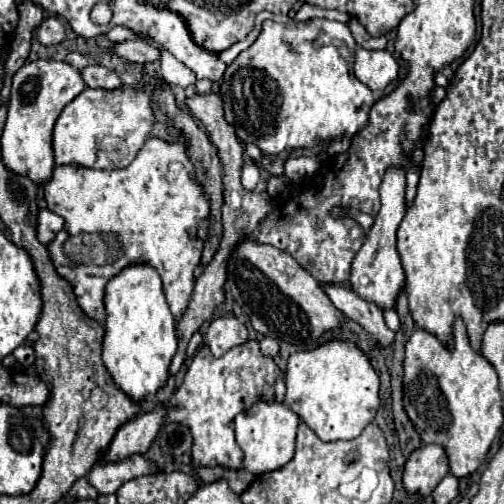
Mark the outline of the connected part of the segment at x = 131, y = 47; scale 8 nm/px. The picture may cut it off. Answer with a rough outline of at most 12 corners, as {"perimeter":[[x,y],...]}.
{"perimeter":[[143,40],[117,42],[111,52],[125,62],[155,62],[157,48]]}

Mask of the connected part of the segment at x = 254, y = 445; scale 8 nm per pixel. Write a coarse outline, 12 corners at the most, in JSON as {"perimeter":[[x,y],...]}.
{"perimeter":[[255,402],[235,418],[243,468],[265,474],[293,458],[299,416]]}

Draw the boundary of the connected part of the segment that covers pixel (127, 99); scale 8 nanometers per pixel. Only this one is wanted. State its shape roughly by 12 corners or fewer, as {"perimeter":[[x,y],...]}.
{"perimeter":[[85,88],[55,166],[125,168],[153,128],[147,92]]}

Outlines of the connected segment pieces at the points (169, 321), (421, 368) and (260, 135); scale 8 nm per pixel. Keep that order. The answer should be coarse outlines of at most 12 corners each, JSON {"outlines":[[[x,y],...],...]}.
{"outlines":[[[157,270],[105,288],[103,362],[133,400],[165,386],[175,318]],[[455,318],[417,328],[403,406],[453,476],[475,474],[503,424],[495,368]],[[265,20],[221,80],[239,140],[357,134],[375,94],[347,24]]]}

